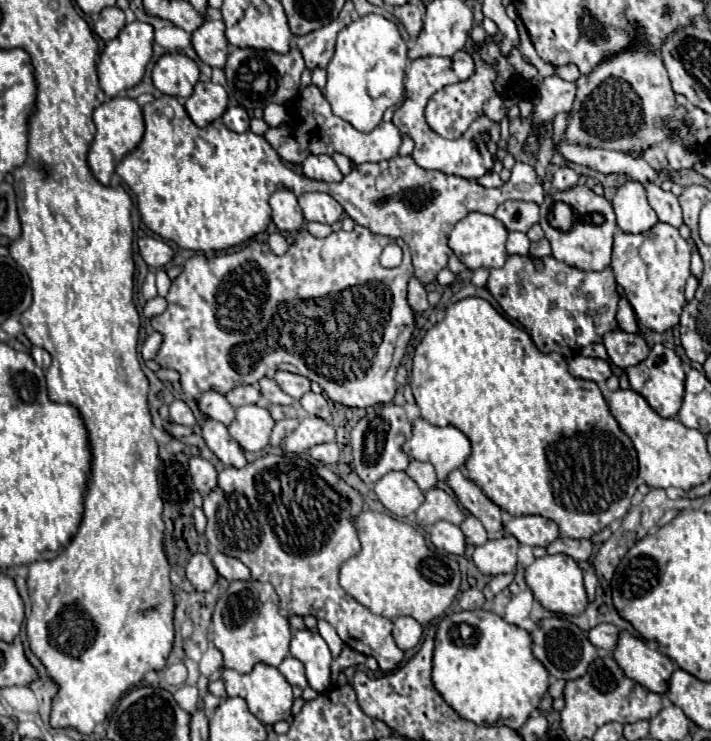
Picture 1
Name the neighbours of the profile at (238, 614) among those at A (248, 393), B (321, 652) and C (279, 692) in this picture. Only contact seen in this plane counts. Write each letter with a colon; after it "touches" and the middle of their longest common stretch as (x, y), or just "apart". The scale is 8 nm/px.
A: apart
B: touches (289, 642)
C: touches (251, 670)

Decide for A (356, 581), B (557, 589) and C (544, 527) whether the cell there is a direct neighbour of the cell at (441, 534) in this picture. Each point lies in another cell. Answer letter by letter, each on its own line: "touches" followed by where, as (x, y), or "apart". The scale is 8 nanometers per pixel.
A: touches (434, 547)
B: apart
C: apart

